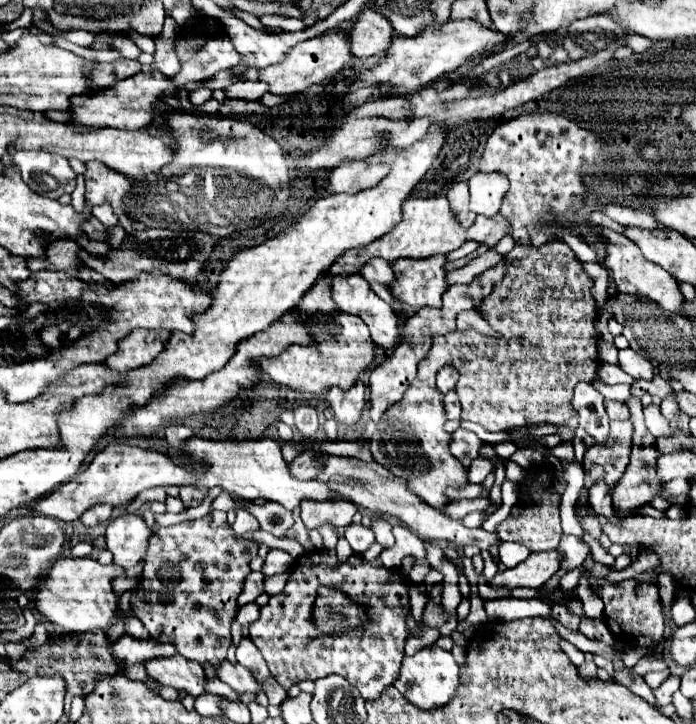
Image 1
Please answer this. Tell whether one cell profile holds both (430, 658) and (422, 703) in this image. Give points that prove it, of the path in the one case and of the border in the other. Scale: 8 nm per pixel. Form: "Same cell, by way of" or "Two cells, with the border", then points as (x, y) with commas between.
Same cell, by way of (423, 703)

